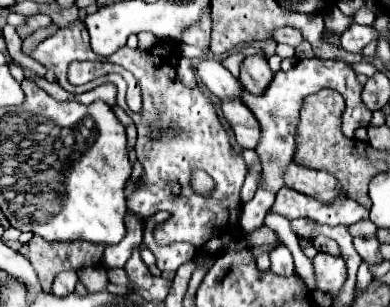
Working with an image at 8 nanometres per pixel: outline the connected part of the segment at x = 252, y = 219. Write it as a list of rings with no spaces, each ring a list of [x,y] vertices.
[[[300,59],[300,61],[296,61],[296,65],[290,71],[278,71],[262,95],[254,95],[254,93],[242,89],[242,103],[254,113],[254,117],[258,119],[260,129],[262,129],[262,137],[260,137],[260,143],[256,147],[256,153],[262,157],[262,175],[266,181],[266,189],[258,189],[254,199],[244,203],[244,207],[242,207],[242,215],[240,215],[242,235],[248,235],[264,225],[266,213],[274,205],[274,195],[284,185],[282,183],[282,173],[284,173],[282,169],[292,161],[292,155],[294,155],[294,133],[296,133],[296,125],[298,125],[300,103],[304,97],[317,93],[322,87],[336,89],[346,101],[346,109],[342,115],[342,131],[346,137],[354,137],[354,131],[358,127],[368,125],[372,111],[362,103],[362,99],[360,99],[362,85],[356,81],[352,67],[346,65],[344,61]]]

